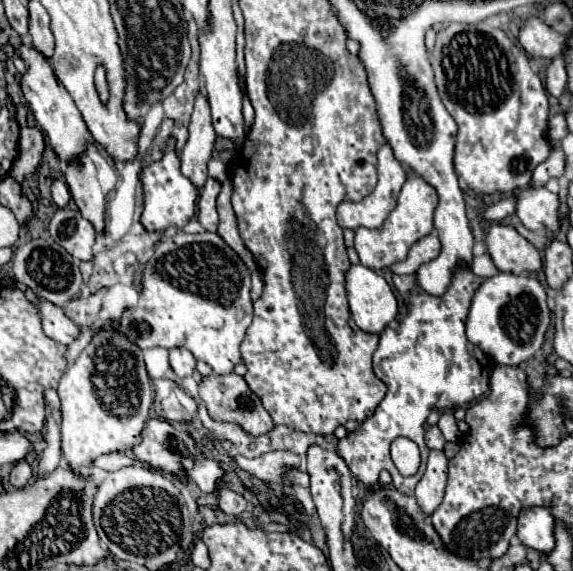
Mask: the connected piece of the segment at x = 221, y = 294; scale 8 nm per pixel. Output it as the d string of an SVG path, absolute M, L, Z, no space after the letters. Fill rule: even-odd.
M178 233L174 237L164 237L144 265L142 271L142 291L138 305L128 307L120 319L110 319L102 329L120 329L132 343L140 349L150 347L186 347L198 361L208 363L214 373L226 375L240 363L240 343L246 329L252 323L252 299L250 299L250 273L246 271L242 259L222 241L218 233L186 235Z

